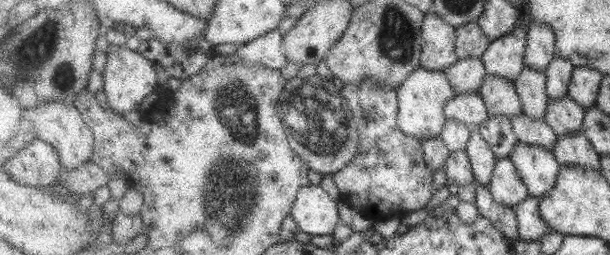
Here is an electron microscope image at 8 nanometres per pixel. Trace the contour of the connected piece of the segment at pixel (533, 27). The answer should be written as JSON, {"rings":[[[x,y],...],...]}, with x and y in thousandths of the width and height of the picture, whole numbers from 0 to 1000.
{"rings":[[[872,90],[862,98],[866,184],[861,251],[879,275],[895,275],[915,212],[911,137],[900,98]]]}

